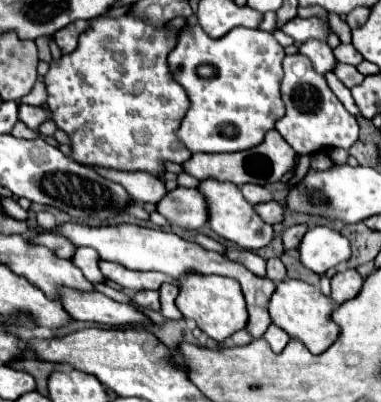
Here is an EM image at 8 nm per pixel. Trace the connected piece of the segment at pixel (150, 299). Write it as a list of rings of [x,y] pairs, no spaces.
[[[139,291],[139,293],[135,293],[133,303],[139,305],[139,307],[153,309],[153,311],[159,311],[159,309],[161,309],[161,303],[159,303],[159,291]]]

